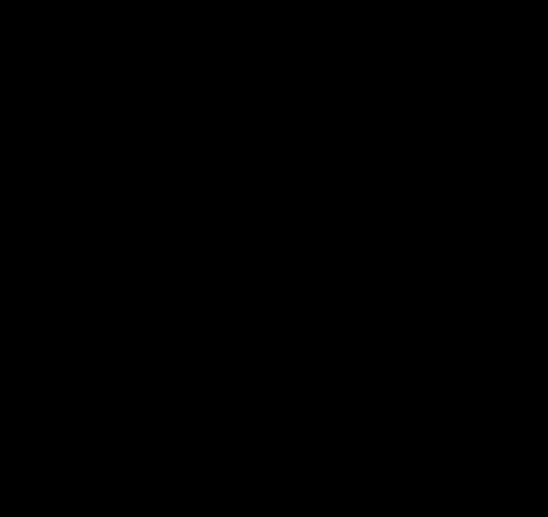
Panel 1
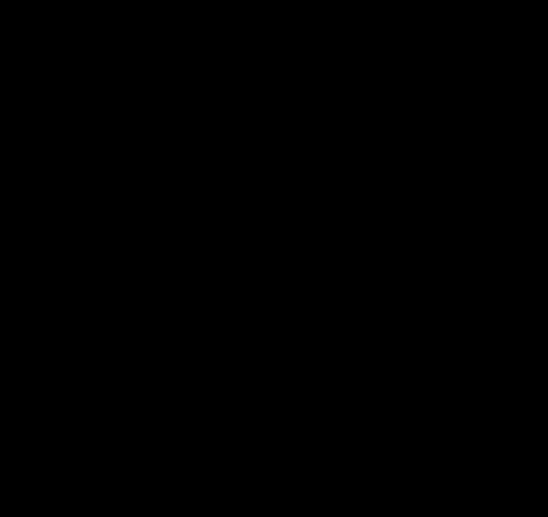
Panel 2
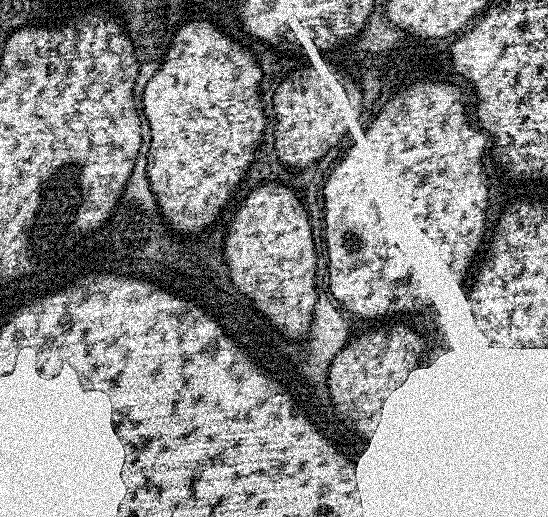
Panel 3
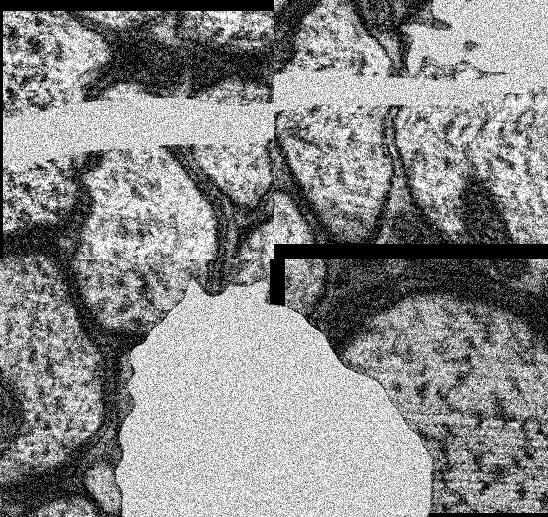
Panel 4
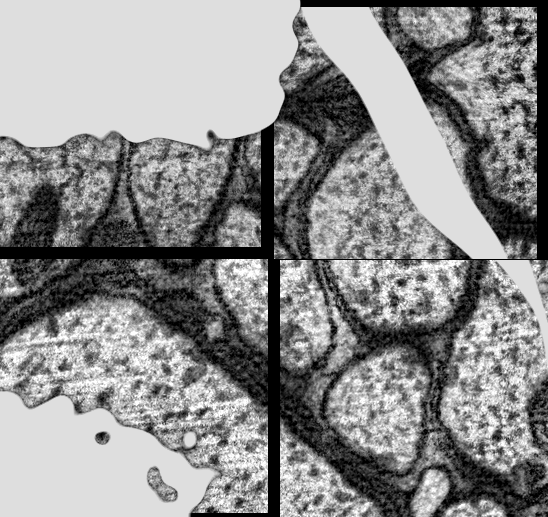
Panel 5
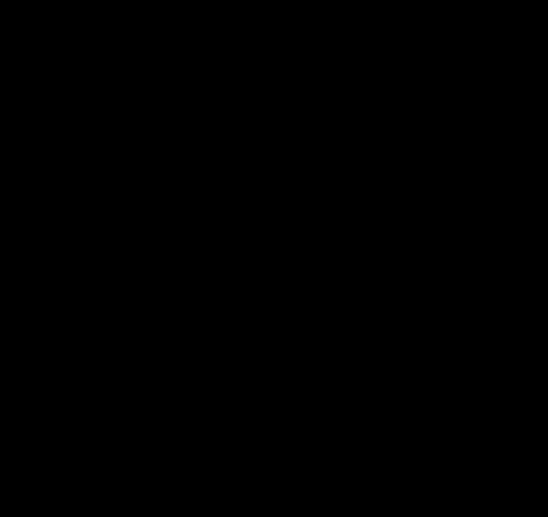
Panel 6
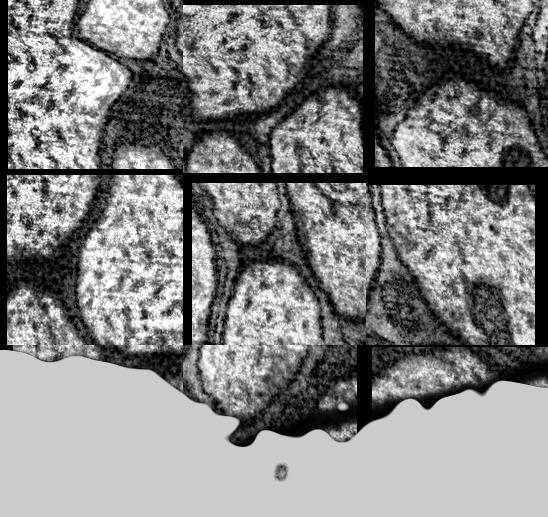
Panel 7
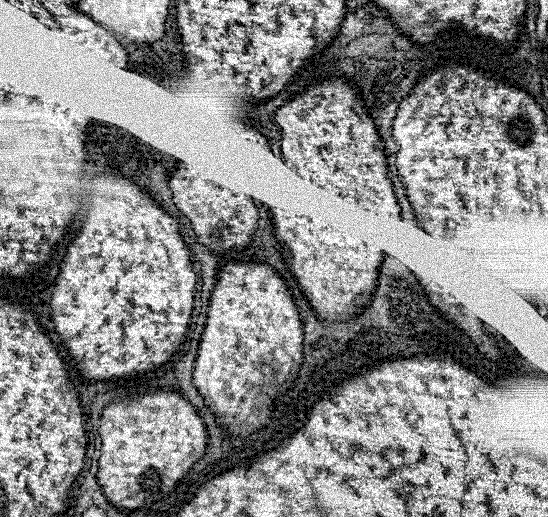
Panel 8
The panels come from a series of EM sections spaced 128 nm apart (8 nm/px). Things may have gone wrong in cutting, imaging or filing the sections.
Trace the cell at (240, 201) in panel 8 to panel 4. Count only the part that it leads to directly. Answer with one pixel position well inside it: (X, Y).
(236, 152)

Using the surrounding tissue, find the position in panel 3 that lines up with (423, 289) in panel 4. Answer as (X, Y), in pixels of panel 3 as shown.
(126, 286)

